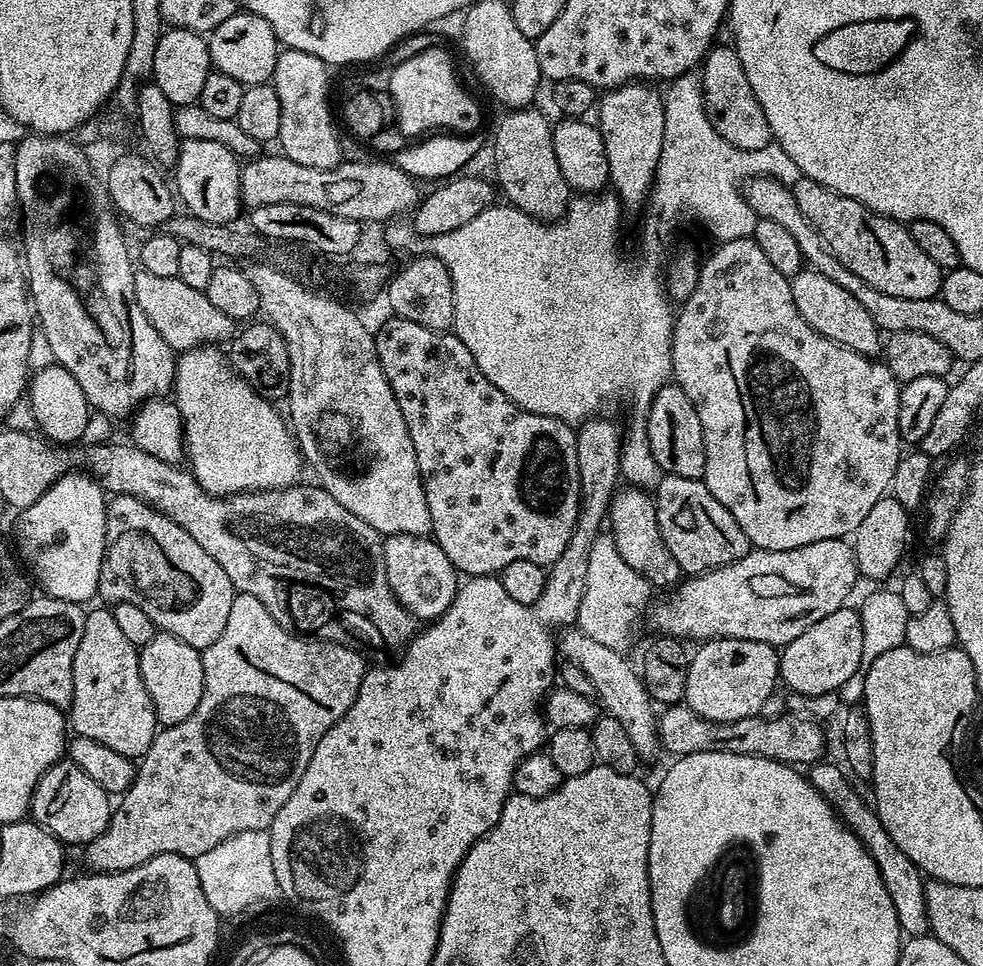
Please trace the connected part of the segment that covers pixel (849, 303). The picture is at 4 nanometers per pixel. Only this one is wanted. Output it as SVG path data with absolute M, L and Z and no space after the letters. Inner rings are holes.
M802 270L797 276L791 277L794 306L798 306L798 314L810 322L818 334L830 338L844 348L854 350L863 356L875 357L882 348L882 333L880 327L870 318L870 310L865 310L862 302L854 298L854 294L842 290L838 282L830 282L826 274L815 270Z

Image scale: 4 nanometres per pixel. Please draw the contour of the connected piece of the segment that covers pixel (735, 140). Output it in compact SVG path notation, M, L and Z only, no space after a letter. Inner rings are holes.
M735 47L708 49L698 68L704 109L718 134L726 138L735 148L742 150L762 150L762 146L773 143L772 131L766 122L766 114L762 114L762 106L758 106L758 98L754 98L754 90L750 90L750 81L746 78L746 70L742 70L742 61L738 58Z

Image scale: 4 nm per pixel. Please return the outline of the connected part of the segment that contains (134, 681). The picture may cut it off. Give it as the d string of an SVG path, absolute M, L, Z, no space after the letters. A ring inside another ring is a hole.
M104 608L89 611L84 617L82 642L78 642L78 654L74 654L74 694L70 709L70 728L75 735L94 738L94 742L102 742L102 746L110 746L110 750L118 750L118 754L139 758L146 754L146 750L150 750L150 742L158 731L154 706L150 702L146 682L142 682L139 651L123 636L118 622L114 622L112 611Z

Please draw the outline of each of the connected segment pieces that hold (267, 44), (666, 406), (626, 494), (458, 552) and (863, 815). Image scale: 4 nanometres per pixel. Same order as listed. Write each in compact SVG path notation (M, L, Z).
M238 10L222 26L213 32L207 33L208 49L215 71L227 74L230 78L242 82L245 86L250 84L267 84L274 74L274 62L282 50L282 45L276 39L274 30L266 18L253 12Z
M676 383L664 384L658 394L654 394L652 405L646 409L644 432L648 435L648 445L661 473L691 480L704 479L706 446L702 438L702 422L698 422L698 414L690 398L686 398Z
M624 486L617 491L612 498L612 503L608 506L607 527L610 529L610 535L614 546L618 550L618 554L622 554L622 562L626 562L626 566L630 566L630 570L634 570L638 574L642 574L642 578L648 580L649 585L653 589L668 588L664 590L675 589L676 585L682 579L682 573L678 562L674 562L674 554L670 554L670 550L666 550L666 542L662 542L662 534L658 530L658 518L656 517L656 505L653 497L648 496L640 486Z
M388 318L379 329L375 329L376 353L378 362L386 374L386 382L390 382L390 390L394 390L394 398L398 398L398 406L402 410L402 418L406 418L406 430L410 430L410 442L414 442L414 454L418 454L418 470L424 483L426 506L430 506L431 535L436 545L450 558L457 573L465 577L491 576L498 574L510 562L525 560L551 566L566 550L566 542L574 534L574 526L580 509L580 479L578 478L578 454L576 453L576 432L573 425L563 424L558 418L550 418L542 414L534 414L522 410L474 362L470 350L451 331L435 332L426 326L418 326L418 322L410 322L399 318Z
M821 762L811 765L810 779L812 785L818 790L818 794L822 794L827 800L829 806L836 811L837 816L843 821L848 828L855 834L858 839L863 842L864 848L875 860L875 864L879 868L879 873L882 874L883 884L886 886L887 893L890 894L891 904L895 908L895 913L898 914L898 920L901 931L907 937L923 936L929 931L928 926L928 911L925 908L925 892L924 885L926 883L925 877L920 868L914 866L914 862L907 858L902 850L898 849L894 840L890 838L890 834L886 833L886 828L882 826L881 820L878 819L875 809L868 803L864 802L863 798L852 788L850 776L847 771L839 763L828 764L829 762Z

